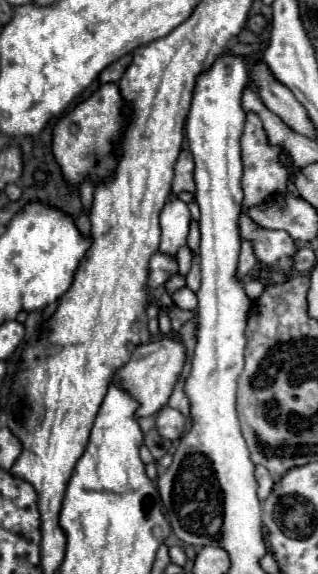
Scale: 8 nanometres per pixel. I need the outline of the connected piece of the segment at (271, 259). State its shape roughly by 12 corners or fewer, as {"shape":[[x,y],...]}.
{"shape":[[240,213],[240,237],[274,271],[290,273],[296,245],[286,231],[262,229]]}

